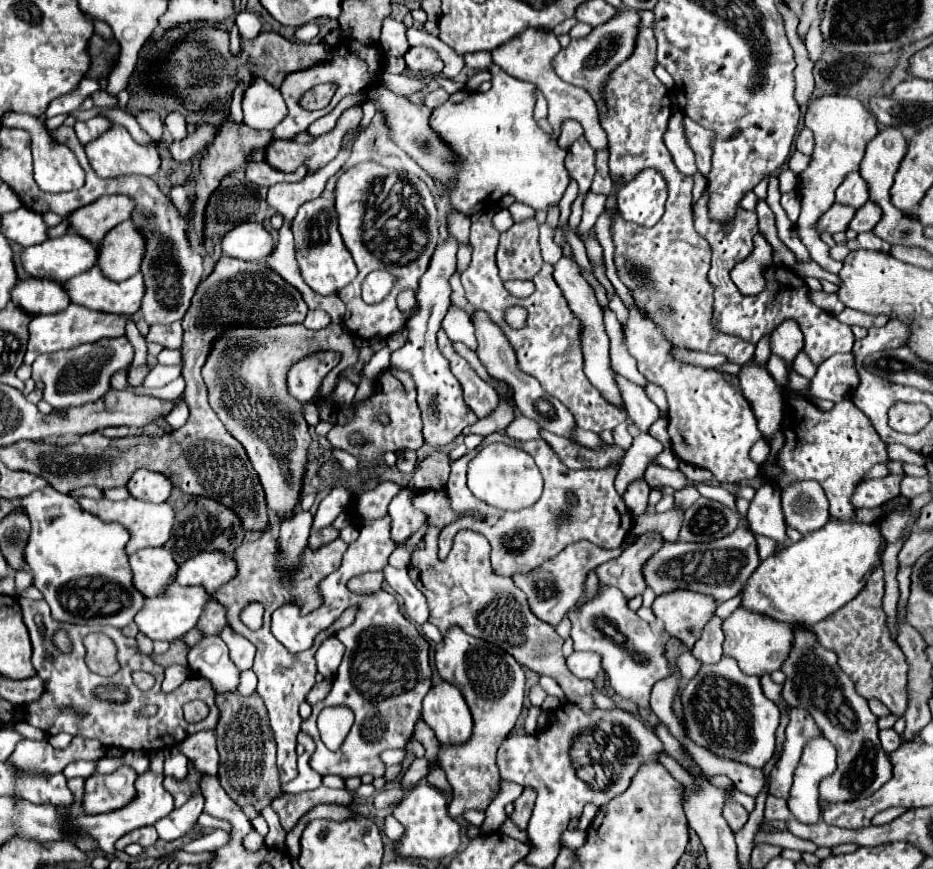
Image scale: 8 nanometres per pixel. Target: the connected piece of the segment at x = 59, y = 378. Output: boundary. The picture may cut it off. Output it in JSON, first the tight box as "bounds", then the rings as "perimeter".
{"bounds":[33,336,133,410],"perimeter":[[[127,336],[117,338],[105,338],[93,344],[83,344],[75,350],[67,350],[67,354],[41,354],[33,362],[33,380],[39,380],[45,384],[45,402],[49,402],[55,410],[67,408],[67,406],[81,406],[87,402],[93,402],[95,398],[101,398],[111,386],[111,376],[119,370],[125,370],[133,362],[133,346],[127,340]]]}

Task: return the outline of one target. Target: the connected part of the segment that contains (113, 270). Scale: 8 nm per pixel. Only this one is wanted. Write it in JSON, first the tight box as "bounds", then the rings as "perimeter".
{"bounds":[95,220,143,282],"perimeter":[[[127,220],[117,224],[105,234],[103,242],[99,244],[95,264],[107,278],[119,282],[137,274],[141,260],[143,260],[143,238],[139,238],[139,232],[135,230],[133,222]]]}

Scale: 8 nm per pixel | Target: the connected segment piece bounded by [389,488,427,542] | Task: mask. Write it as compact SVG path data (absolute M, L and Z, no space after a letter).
M403 490L401 494L397 494L393 498L393 502L389 504L389 514L393 518L393 528L391 528L391 536L395 542L405 542L413 530L417 530L419 526L425 524L425 514L415 510L411 506L411 498L417 494L417 490Z

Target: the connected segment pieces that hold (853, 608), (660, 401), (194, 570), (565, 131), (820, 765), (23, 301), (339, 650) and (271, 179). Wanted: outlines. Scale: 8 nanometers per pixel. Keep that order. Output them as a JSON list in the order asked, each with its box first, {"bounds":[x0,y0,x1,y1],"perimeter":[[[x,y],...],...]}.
[{"bounds":[811,562,907,714],"perimeter":[[[883,562],[873,570],[865,588],[847,606],[839,608],[831,618],[815,624],[811,632],[817,636],[819,644],[833,650],[839,658],[839,668],[855,682],[855,690],[863,698],[881,700],[893,714],[905,712],[905,684],[907,684],[907,662],[897,644],[891,642],[891,634],[885,628],[885,614],[881,608],[885,592],[883,582]]]},{"bounds":[645,382,667,410],"perimeter":[[[647,382],[645,384],[645,392],[647,392],[647,396],[659,406],[659,410],[667,410],[667,400],[665,400],[665,392],[657,386],[657,384],[651,384],[651,382]]]},{"bounds":[175,552,237,594],"perimeter":[[[203,552],[179,566],[175,582],[181,586],[201,586],[207,594],[215,594],[215,590],[229,582],[235,572],[237,568],[231,556],[219,552]]]},{"bounds":[559,120,583,150],"perimeter":[[[565,120],[565,122],[561,122],[559,146],[561,146],[563,150],[567,150],[567,146],[571,146],[573,138],[579,136],[579,134],[583,134],[583,128],[581,128],[581,124],[579,124],[577,120]]]},{"bounds":[789,736,837,824],"perimeter":[[[823,736],[809,740],[803,748],[799,766],[793,774],[793,786],[789,794],[789,810],[803,824],[819,822],[819,782],[835,770],[837,752]]]},{"bounds":[11,278,69,316],"perimeter":[[[29,278],[15,284],[11,290],[11,302],[31,316],[53,314],[69,306],[61,284],[45,278]]]},{"bounds":[315,636,345,680],"perimeter":[[[335,636],[327,638],[327,640],[319,646],[319,650],[317,650],[317,654],[315,654],[315,660],[317,660],[317,670],[323,674],[325,680],[333,680],[335,670],[337,670],[339,664],[341,664],[343,652],[345,652],[345,646],[343,646]]]},{"bounds":[245,162,285,186],"perimeter":[[[259,162],[259,164],[249,164],[245,178],[257,186],[273,186],[277,182],[285,182],[285,174],[271,168],[267,162]]]}]

